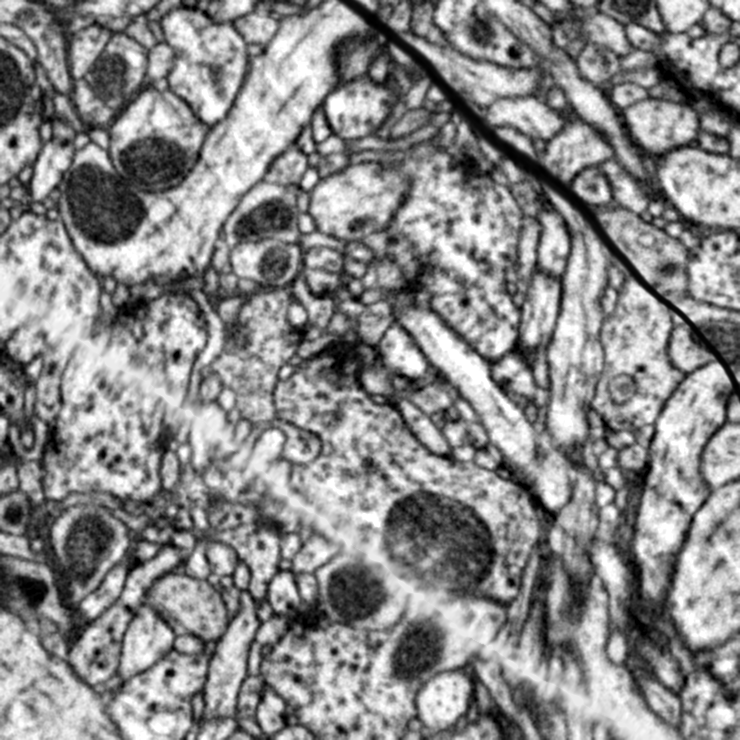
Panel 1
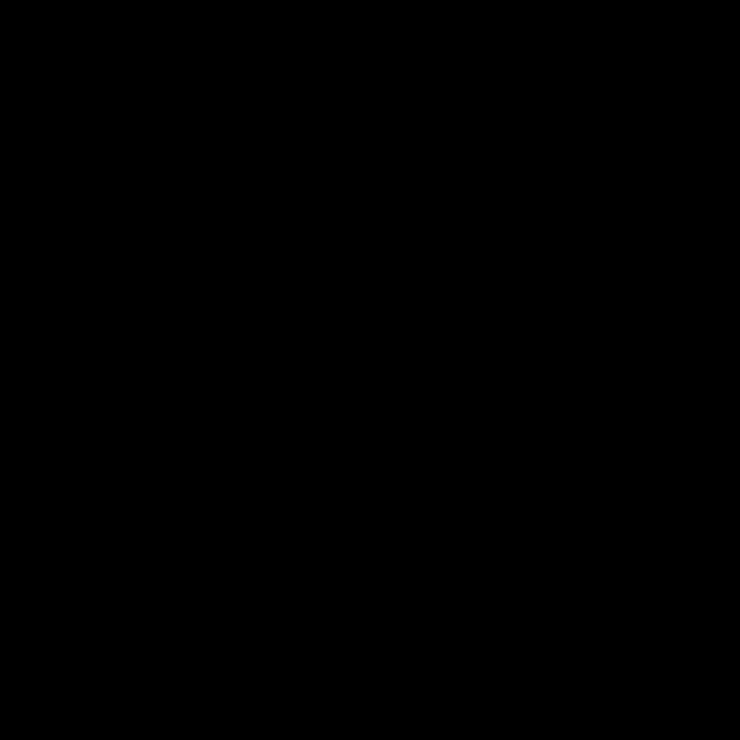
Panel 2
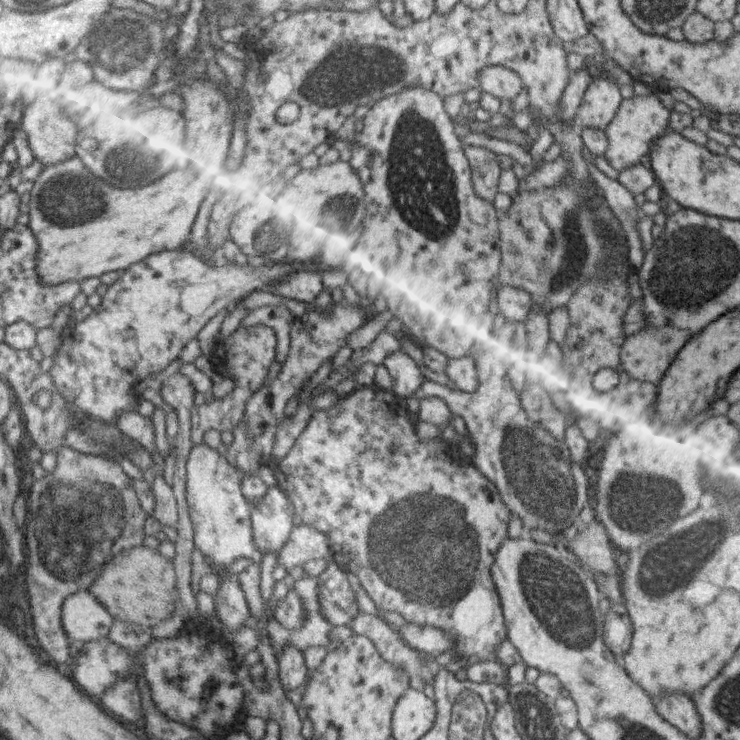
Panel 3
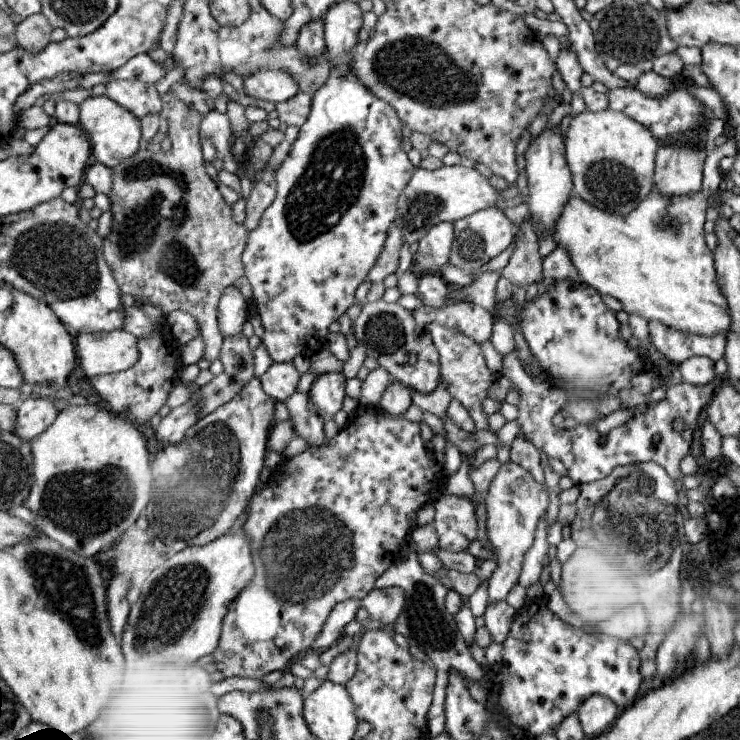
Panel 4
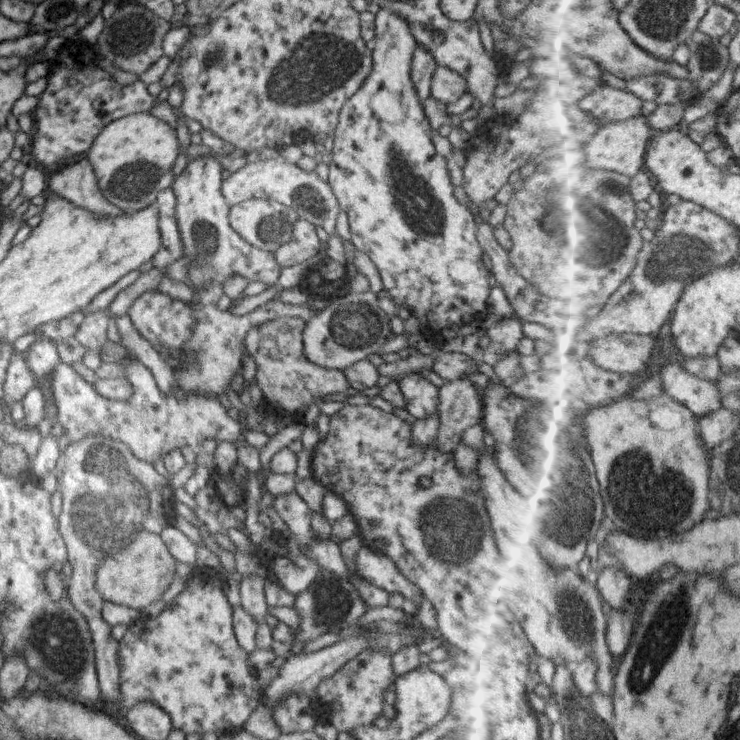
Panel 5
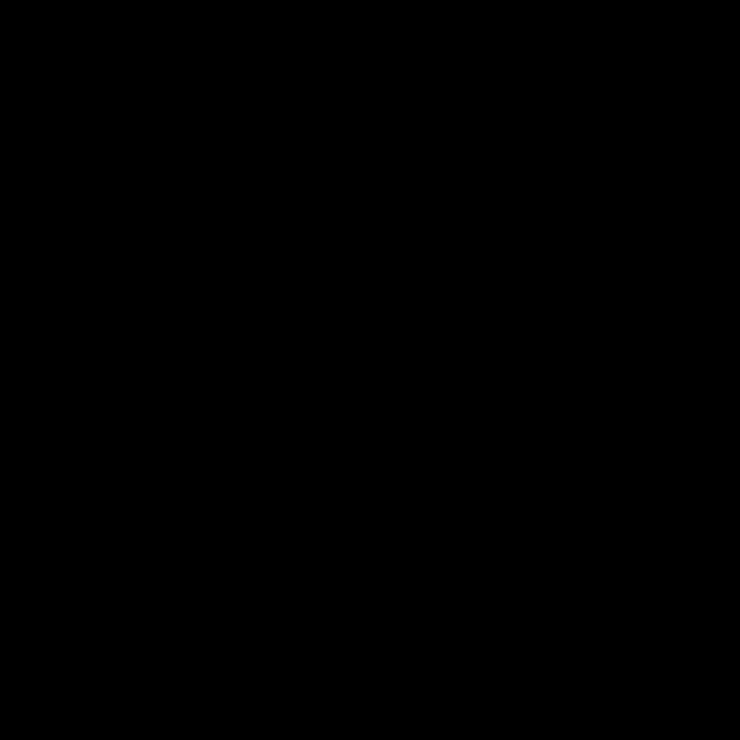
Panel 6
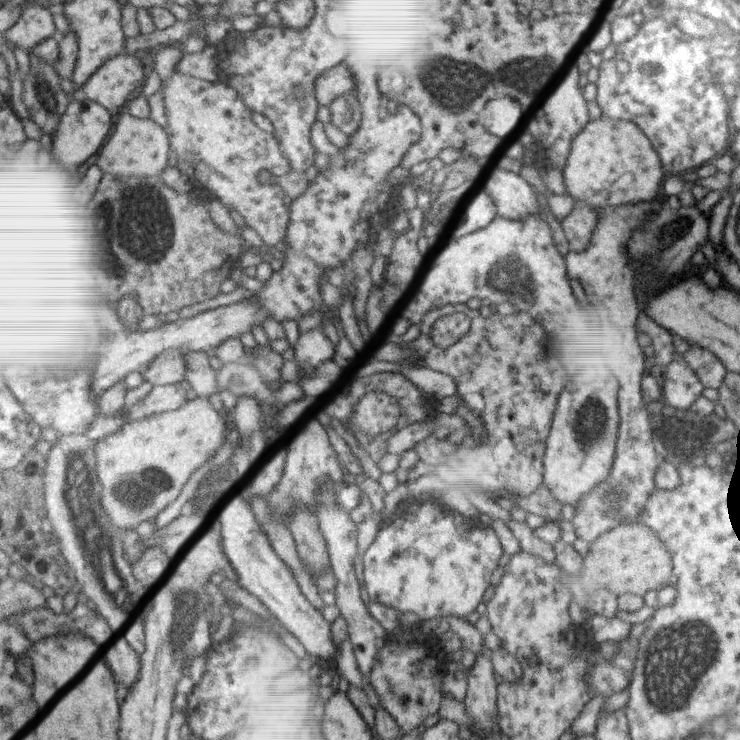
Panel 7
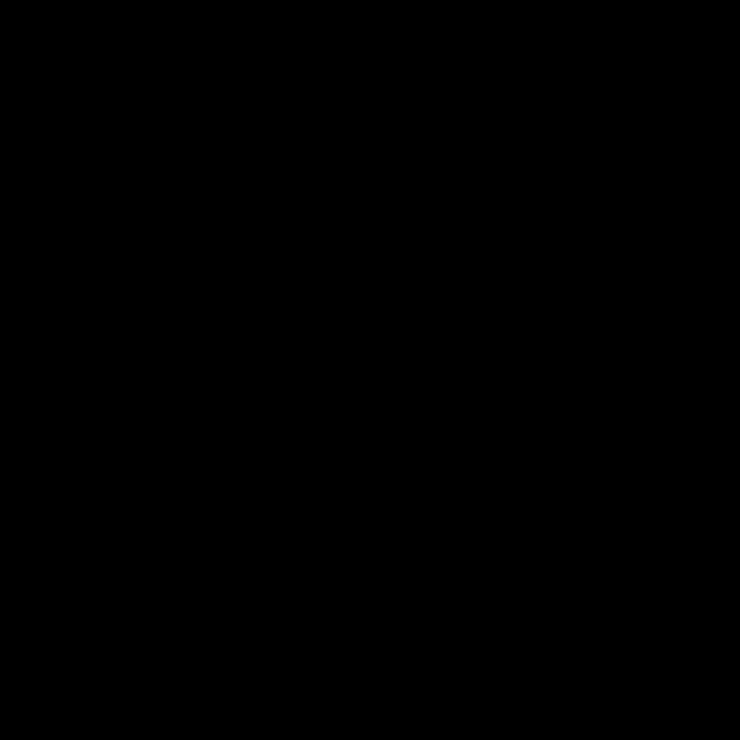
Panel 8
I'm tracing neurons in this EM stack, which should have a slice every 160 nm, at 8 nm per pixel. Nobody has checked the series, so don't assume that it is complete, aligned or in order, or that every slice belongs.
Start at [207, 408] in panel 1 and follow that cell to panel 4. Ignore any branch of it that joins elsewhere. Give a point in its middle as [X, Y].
[517, 501]

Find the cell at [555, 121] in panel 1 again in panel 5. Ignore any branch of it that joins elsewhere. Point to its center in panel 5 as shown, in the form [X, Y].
[445, 87]

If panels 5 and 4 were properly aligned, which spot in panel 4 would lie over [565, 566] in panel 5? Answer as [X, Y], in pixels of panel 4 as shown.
[182, 564]

